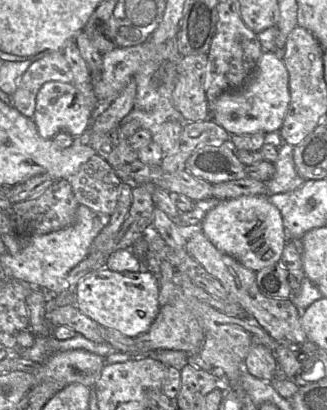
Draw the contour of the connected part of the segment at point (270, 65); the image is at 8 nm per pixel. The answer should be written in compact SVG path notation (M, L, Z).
M263 51L258 64L245 84L239 89L227 90L215 101L211 118L230 135L279 132L289 102L289 75L281 53Z

